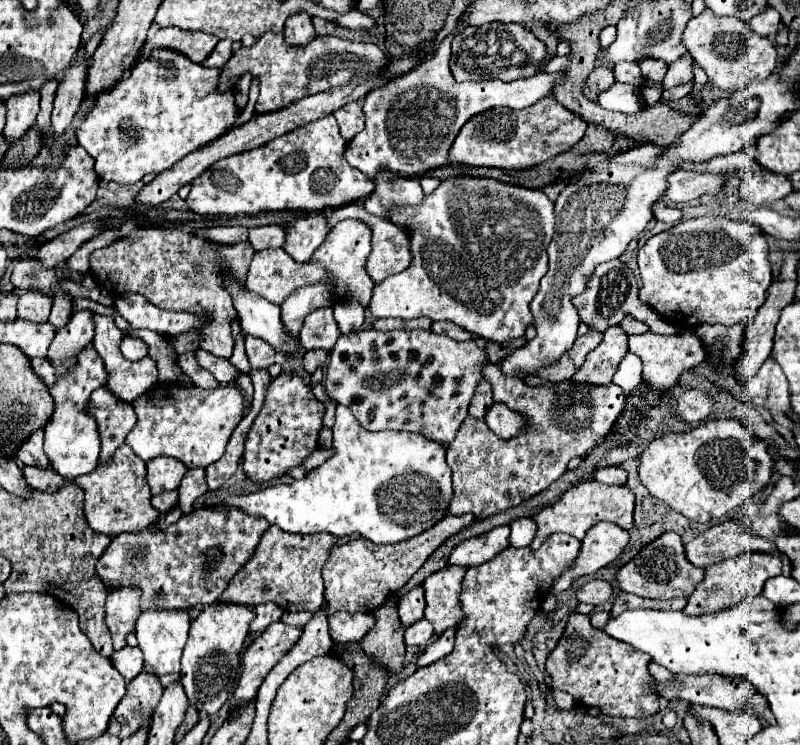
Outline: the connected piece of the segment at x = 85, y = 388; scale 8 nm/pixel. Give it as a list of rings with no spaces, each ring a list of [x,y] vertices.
[[[89,344],[81,354],[77,354],[75,368],[71,372],[55,372],[49,358],[29,358],[33,372],[39,380],[45,382],[53,400],[55,400],[55,416],[49,426],[45,426],[45,452],[53,464],[53,470],[63,478],[77,478],[89,474],[97,468],[99,452],[101,452],[101,438],[97,430],[95,418],[87,412],[87,404],[91,392],[105,384],[105,368],[95,364],[95,348]]]

